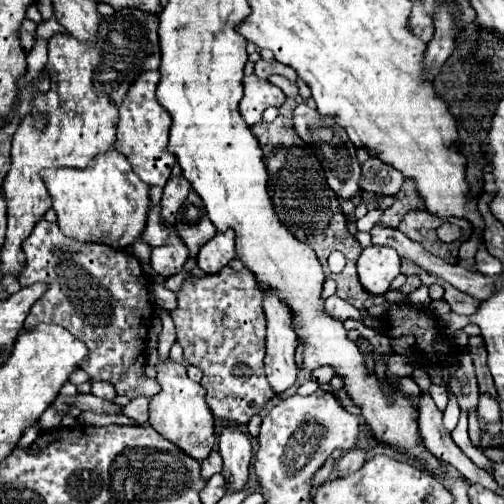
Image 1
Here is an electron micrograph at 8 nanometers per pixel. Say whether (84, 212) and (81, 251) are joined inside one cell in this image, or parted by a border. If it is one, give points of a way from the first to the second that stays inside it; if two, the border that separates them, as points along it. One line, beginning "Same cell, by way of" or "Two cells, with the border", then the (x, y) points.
Two cells, with the border (57, 223), (60, 230), (74, 240), (99, 242), (118, 250), (128, 250)

